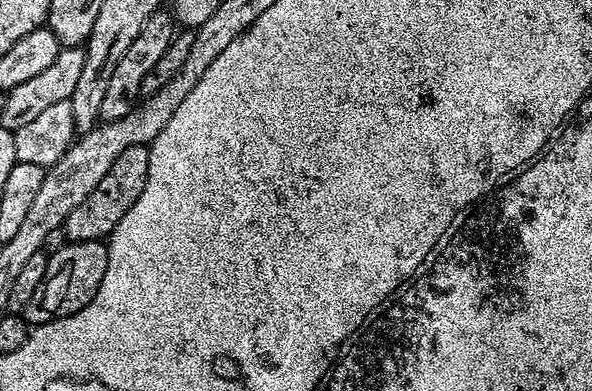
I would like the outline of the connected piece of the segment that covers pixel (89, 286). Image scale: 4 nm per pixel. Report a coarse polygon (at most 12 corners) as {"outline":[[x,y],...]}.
{"outline":[[66,241],[50,254],[43,284],[23,312],[30,327],[90,302],[103,272],[104,241]]}

